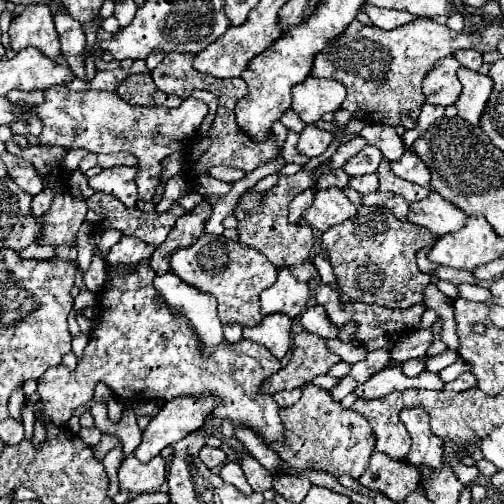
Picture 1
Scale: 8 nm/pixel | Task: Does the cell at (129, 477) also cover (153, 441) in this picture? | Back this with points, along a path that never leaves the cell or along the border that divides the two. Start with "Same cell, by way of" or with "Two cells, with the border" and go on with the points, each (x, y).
Two cells, with the border (133, 452), (134, 456), (136, 456), (136, 458), (138, 458), (140, 462), (145, 463), (152, 460), (152, 458), (155, 458), (156, 456), (160, 455)

